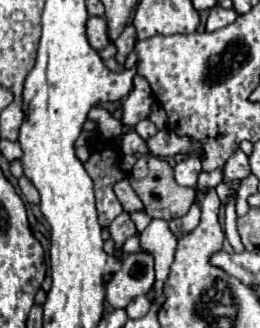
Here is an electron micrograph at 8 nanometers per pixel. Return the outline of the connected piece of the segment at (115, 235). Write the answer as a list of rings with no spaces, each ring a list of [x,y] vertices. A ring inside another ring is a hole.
[[[122,211],[122,213],[110,223],[108,231],[110,231],[110,237],[112,237],[112,241],[114,241],[114,257],[120,261],[122,255],[124,255],[124,253],[122,253],[124,241],[126,241],[128,237],[132,237],[132,235],[138,233],[136,227],[134,227],[134,223],[132,223],[132,219],[130,219],[130,213]]]

